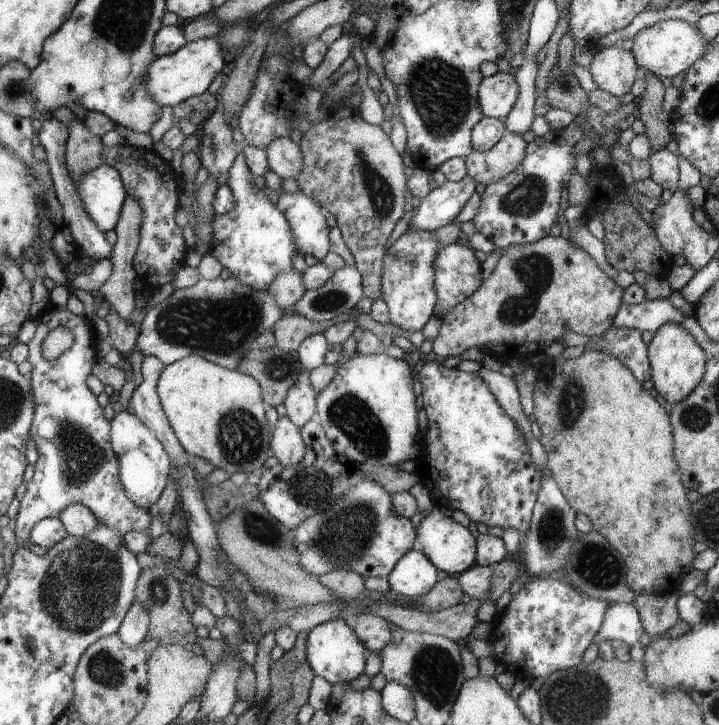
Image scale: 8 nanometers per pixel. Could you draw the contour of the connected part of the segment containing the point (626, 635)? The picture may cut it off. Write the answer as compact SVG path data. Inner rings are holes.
M611 603L602 626L594 635L593 642L619 640L631 646L642 634L643 626L632 603Z

